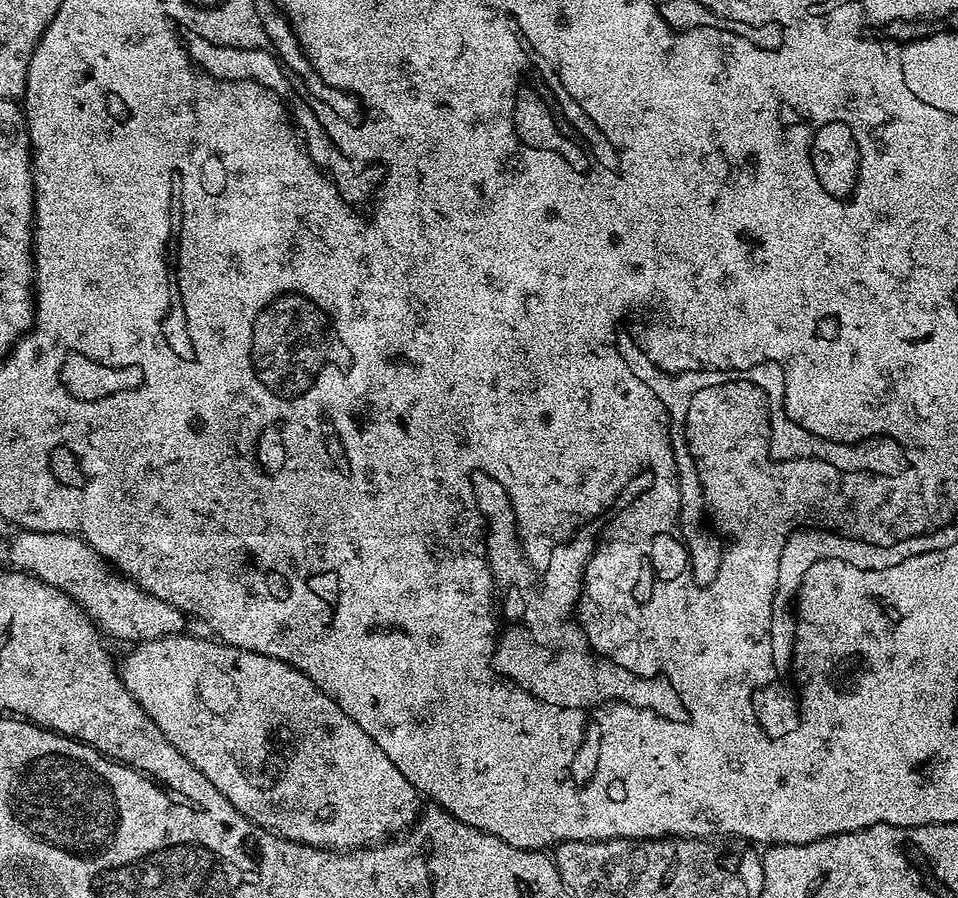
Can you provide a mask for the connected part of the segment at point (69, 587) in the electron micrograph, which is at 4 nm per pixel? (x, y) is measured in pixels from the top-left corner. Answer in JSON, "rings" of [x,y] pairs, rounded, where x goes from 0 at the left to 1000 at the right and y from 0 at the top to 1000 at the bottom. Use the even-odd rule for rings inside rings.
{"rings":[[[26,592],[16,594],[13,607],[8,610],[8,624],[14,634],[25,637],[28,641],[38,641],[56,653],[72,668],[79,669],[87,677],[96,694],[110,709],[118,708],[121,713],[160,713],[169,708],[178,708],[193,703],[193,683],[185,679],[177,670],[169,670],[169,666],[161,666],[154,659],[147,657],[145,650],[118,635],[112,624],[108,624],[97,610],[74,592]]]}

